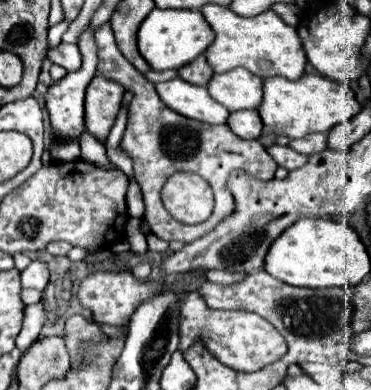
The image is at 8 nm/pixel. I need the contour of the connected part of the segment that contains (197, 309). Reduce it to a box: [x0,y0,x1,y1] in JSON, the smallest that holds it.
[179,292,287,372]

